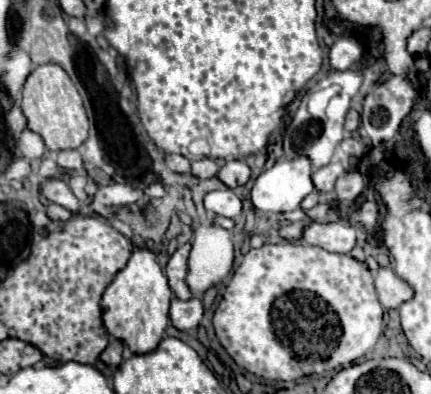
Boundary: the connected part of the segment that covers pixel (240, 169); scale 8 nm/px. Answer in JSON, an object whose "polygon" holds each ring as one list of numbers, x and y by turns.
{"polygon":[[230,160,226,162,220,172,218,172,218,178,228,186,228,188,236,188,236,186,242,186,248,182,250,178,250,168,244,160]]}

